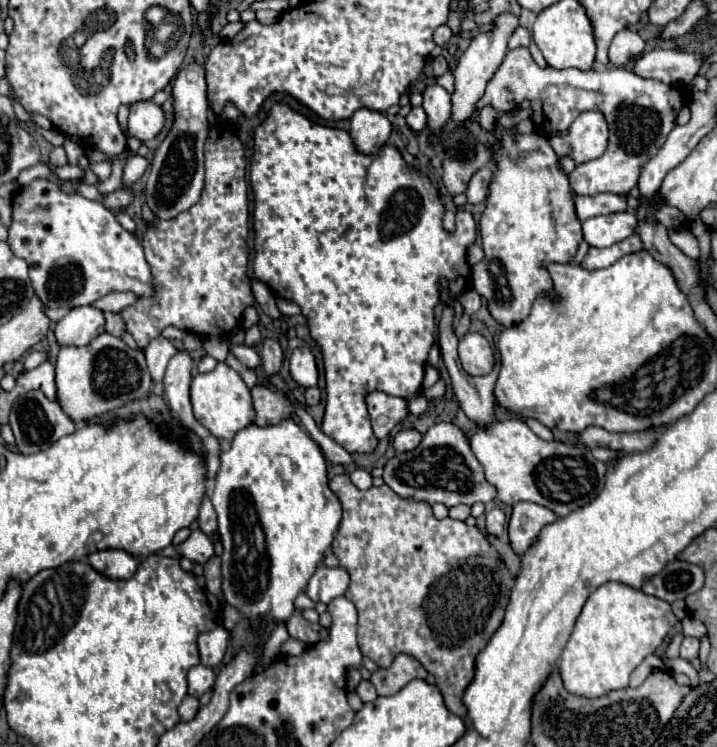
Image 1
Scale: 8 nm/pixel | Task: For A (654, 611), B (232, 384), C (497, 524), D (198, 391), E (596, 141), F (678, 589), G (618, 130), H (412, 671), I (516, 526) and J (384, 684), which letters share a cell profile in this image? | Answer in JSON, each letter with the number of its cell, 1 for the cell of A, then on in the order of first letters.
{"A":1,"B":2,"C":3,"D":2,"E":4,"F":5,"G":6,"H":7,"I":8,"J":7}

